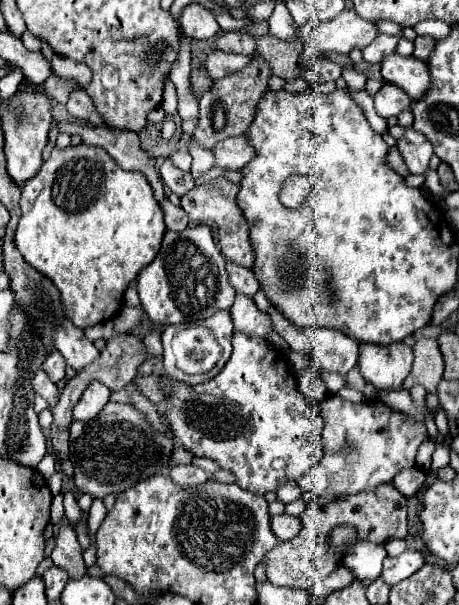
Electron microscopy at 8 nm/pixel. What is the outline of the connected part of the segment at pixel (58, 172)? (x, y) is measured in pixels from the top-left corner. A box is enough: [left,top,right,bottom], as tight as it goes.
[16,144,166,328]

